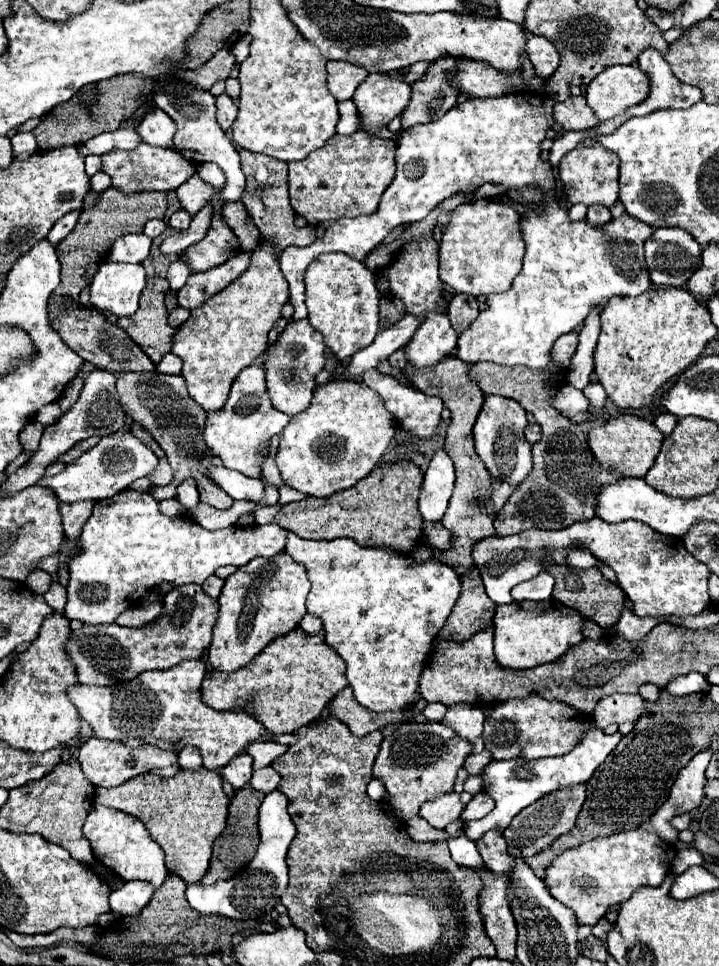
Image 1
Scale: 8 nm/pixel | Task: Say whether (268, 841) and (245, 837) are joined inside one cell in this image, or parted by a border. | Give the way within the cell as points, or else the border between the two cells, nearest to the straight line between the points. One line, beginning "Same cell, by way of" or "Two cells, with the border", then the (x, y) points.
Two cells, with the border (235, 876), (247, 864), (250, 864), (251, 860), (255, 857), (256, 849), (259, 845), (259, 806), (261, 806), (263, 800)

